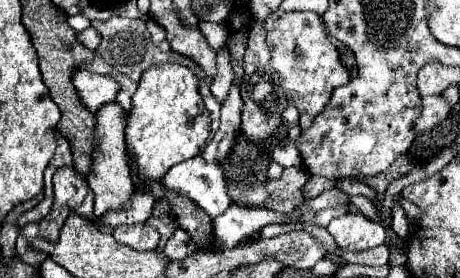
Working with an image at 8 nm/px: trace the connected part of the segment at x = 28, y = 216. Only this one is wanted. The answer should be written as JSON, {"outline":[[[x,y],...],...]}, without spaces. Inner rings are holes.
{"outline":[[[47,166],[47,170],[45,170],[45,194],[43,194],[43,200],[35,208],[31,208],[29,212],[19,216],[19,220],[17,220],[19,228],[23,228],[29,222],[41,222],[49,214],[49,210],[53,206],[53,184],[51,184],[51,178],[53,178],[55,172],[57,172],[55,166]]]}

